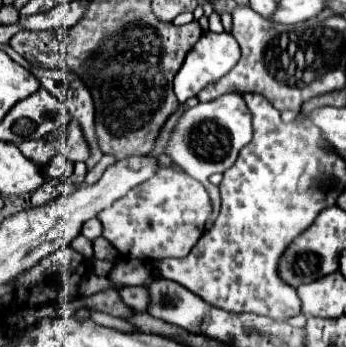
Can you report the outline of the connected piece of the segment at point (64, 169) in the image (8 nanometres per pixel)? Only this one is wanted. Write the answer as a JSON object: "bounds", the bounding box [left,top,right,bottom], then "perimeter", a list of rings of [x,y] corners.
{"bounds":[42,153,74,177],"perimeter":[[[56,153],[44,167],[42,167],[42,173],[46,177],[70,177],[74,171],[74,163],[68,161],[64,155]]]}

